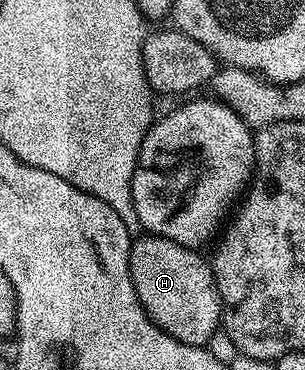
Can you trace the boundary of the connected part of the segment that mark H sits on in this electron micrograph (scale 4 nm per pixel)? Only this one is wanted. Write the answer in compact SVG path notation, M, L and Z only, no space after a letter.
M145 233L132 243L130 268L132 283L138 292L138 300L144 311L152 317L154 324L161 326L170 336L174 336L174 340L182 340L182 344L207 347L208 341L215 336L216 330L218 334L221 329L222 307L209 259L203 258L202 255L200 250L191 250L182 244L174 244L174 240Z

